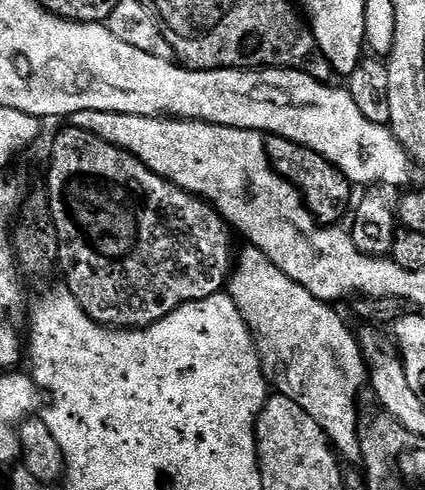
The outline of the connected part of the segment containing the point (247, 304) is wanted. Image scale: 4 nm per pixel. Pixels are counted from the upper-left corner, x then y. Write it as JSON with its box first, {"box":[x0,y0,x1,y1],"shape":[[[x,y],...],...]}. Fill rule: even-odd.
{"box":[227,246,367,460],"shape":[[[245,246],[245,249],[240,249],[239,255],[235,260],[235,267],[229,277],[227,285],[227,294],[233,301],[241,307],[243,318],[248,322],[249,328],[253,331],[254,339],[257,342],[257,351],[261,353],[261,368],[265,372],[265,379],[278,393],[286,395],[292,401],[297,402],[303,410],[311,414],[315,418],[315,422],[322,427],[322,430],[329,437],[329,442],[333,448],[346,460],[362,459],[361,455],[361,424],[357,420],[357,395],[361,392],[361,387],[366,387],[367,384],[367,363],[362,355],[361,346],[358,337],[353,336],[351,329],[345,325],[345,320],[336,312],[332,303],[315,298],[315,294],[311,294],[311,290],[307,290],[303,286],[299,286],[299,282],[295,282],[291,278],[287,278],[287,274],[283,274],[283,270],[279,270],[279,266],[275,266],[275,262],[271,262],[271,258],[267,258],[267,254],[263,254],[258,248]]]}

